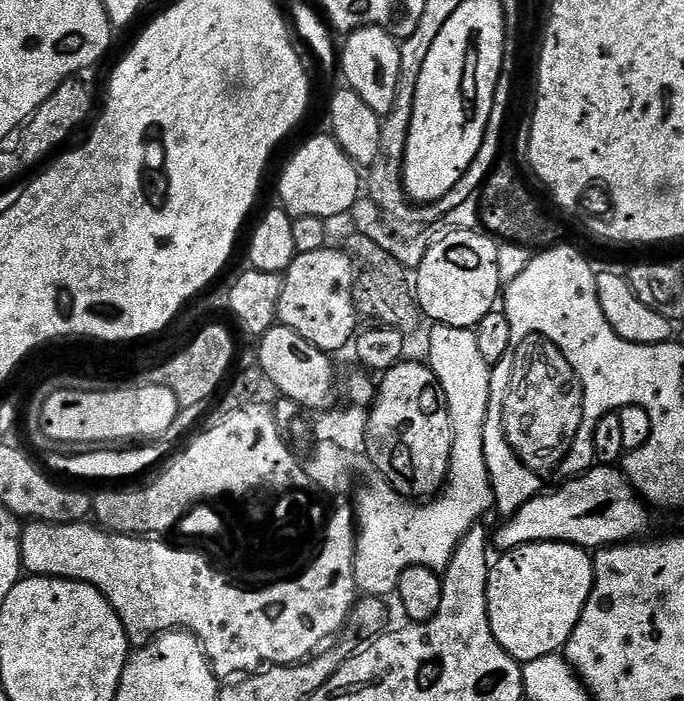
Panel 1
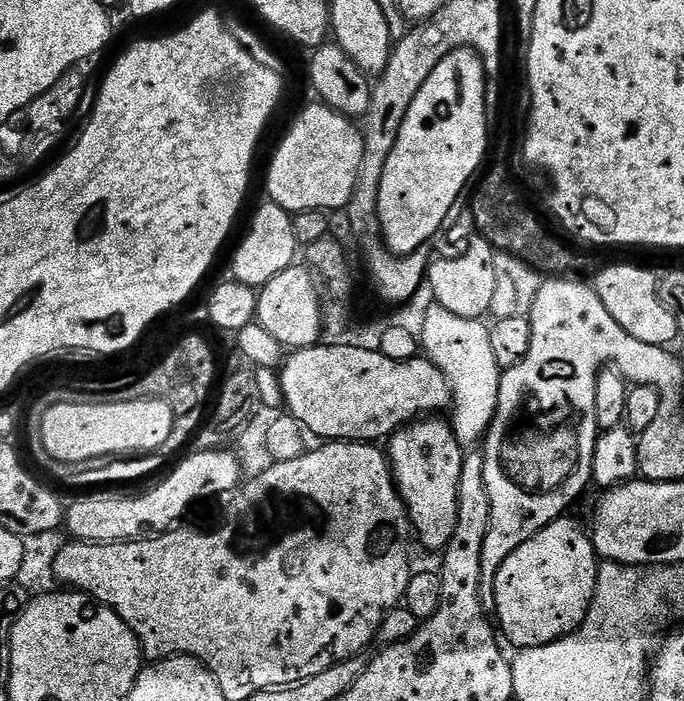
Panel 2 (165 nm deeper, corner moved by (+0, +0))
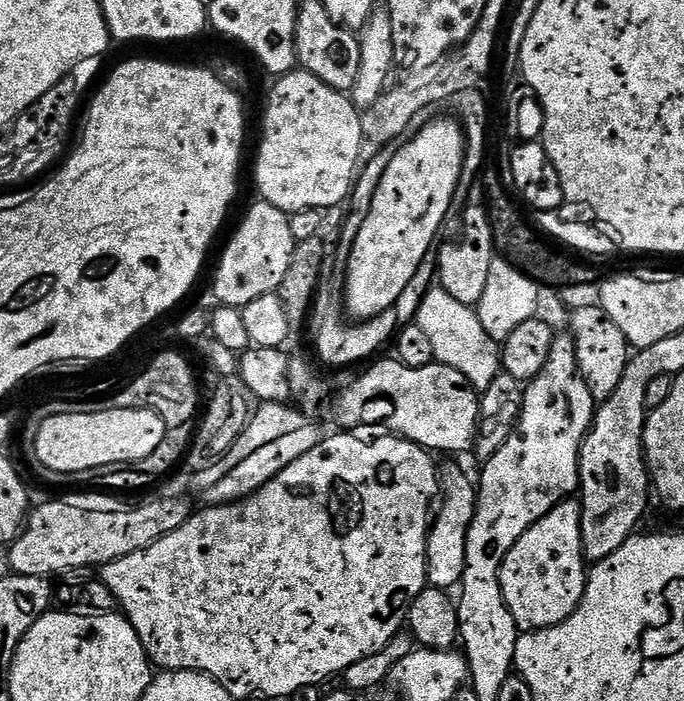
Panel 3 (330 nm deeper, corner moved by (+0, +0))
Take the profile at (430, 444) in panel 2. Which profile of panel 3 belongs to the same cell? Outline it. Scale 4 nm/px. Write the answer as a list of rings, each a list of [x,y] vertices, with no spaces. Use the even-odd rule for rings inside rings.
[[[444,468],[442,472],[442,501],[444,505],[439,505],[434,519],[431,521],[428,530],[428,582],[433,588],[443,588],[452,590],[459,585],[460,579],[464,577],[466,570],[466,534],[472,525],[472,519],[476,513],[476,502],[478,499],[478,488],[472,480],[460,468]]]

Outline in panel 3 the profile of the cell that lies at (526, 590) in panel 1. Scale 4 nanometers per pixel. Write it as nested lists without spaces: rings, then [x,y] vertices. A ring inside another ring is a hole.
[[[579,499],[563,500],[550,514],[546,514],[518,542],[514,542],[514,550],[506,554],[500,571],[502,594],[506,598],[506,606],[510,614],[514,614],[514,622],[521,632],[537,632],[539,628],[558,626],[558,622],[566,622],[584,597],[584,587],[588,584],[589,569],[586,567],[584,547],[582,546],[582,504]]]

